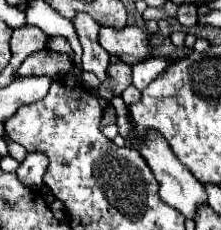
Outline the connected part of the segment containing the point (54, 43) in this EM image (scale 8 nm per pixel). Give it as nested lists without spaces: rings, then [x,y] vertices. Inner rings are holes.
[[[50,37],[50,39],[48,39],[48,43],[46,43],[46,49],[58,51],[58,53],[68,53],[68,55],[74,55],[66,37]]]

